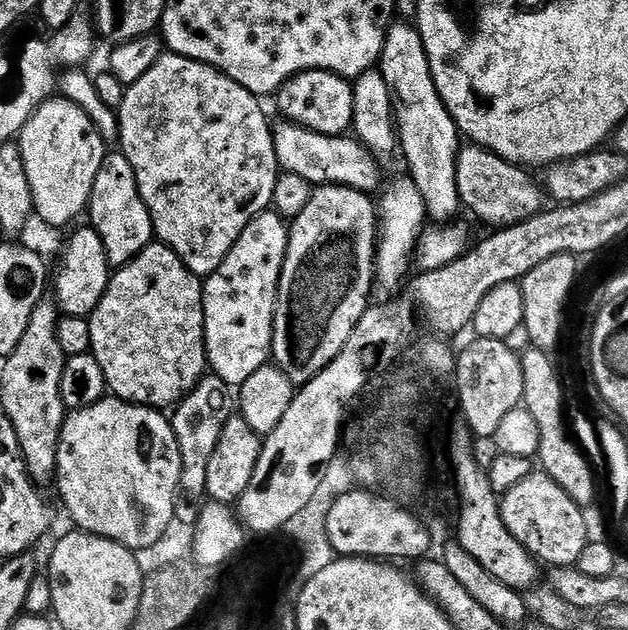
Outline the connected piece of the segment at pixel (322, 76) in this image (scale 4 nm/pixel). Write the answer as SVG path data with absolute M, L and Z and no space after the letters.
M307 70L287 80L276 93L278 108L292 123L322 135L341 136L351 131L354 122L354 89L351 81L334 72Z

